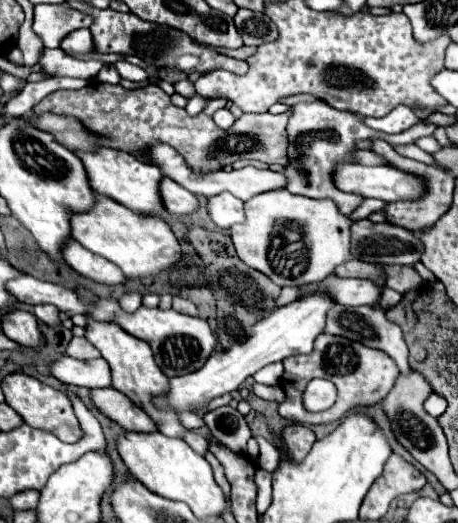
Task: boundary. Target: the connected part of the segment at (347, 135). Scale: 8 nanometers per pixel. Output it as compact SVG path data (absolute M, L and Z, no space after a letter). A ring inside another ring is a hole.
M315 100L315 102L299 102L295 106L291 106L291 116L289 116L289 124L287 124L287 134L289 134L289 146L291 146L291 164L287 166L285 174L289 178L287 190L297 194L297 196L305 196L305 198L329 198L337 204L337 210L345 216L349 216L361 202L361 196L355 194L347 194L347 192L337 192L335 184L331 184L331 168L335 168L337 164L349 164L351 162L351 152L355 150L355 142L357 140L365 140L371 136L379 136L385 138L391 144L413 144L417 138L429 136L433 134L437 126L431 122L419 122L413 128L397 134L397 136L389 136L377 130L367 128L359 118L355 118L349 112L339 112L335 108L331 108L329 104Z

